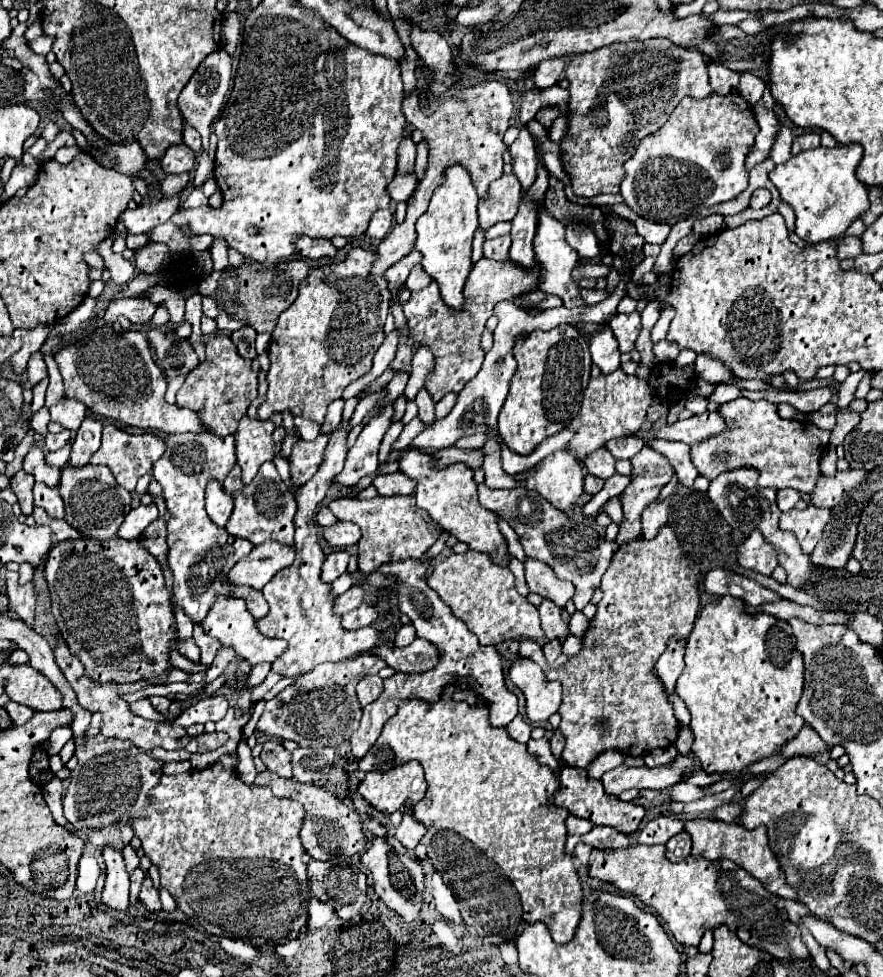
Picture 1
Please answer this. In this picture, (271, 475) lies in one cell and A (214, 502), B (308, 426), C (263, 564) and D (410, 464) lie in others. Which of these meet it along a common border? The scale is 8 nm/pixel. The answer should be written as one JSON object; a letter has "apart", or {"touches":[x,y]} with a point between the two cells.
{"A":{"touches":[232,511]},"B":"apart","C":{"touches":[274,540]},"D":"apart"}

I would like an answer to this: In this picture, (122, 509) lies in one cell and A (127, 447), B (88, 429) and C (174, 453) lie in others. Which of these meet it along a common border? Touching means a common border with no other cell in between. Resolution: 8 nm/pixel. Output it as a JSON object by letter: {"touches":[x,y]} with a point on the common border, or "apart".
{"A":{"touches":[113,476]},"B":{"touches":[77,467]},"C":"apart"}

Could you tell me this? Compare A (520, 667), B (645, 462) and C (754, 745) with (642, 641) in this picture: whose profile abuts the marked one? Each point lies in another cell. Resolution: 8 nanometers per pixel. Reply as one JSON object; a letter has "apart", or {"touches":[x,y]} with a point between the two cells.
{"A":{"touches":[561,688]},"B":{"touches":[631,541]},"C":{"touches":[694,623]}}

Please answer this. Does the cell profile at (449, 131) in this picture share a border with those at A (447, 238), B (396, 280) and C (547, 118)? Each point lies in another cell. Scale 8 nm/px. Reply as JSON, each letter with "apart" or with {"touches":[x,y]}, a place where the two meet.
{"A":{"touches":[439,186]},"B":{"touches":[396,261]},"C":"apart"}

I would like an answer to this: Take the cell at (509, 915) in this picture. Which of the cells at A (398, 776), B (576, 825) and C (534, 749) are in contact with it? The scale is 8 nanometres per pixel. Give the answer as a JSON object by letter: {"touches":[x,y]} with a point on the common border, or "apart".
{"A":{"touches":[404,763]},"B":{"touches":[565,823]},"C":{"touches":[539,762]}}

